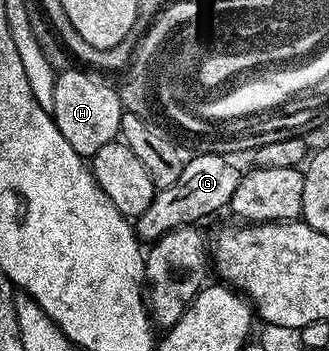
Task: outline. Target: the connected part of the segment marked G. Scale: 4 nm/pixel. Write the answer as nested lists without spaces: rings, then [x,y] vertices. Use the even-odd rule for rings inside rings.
[[[193,153],[185,161],[182,176],[170,184],[170,188],[156,191],[154,200],[140,218],[135,219],[134,229],[141,243],[157,242],[166,232],[177,230],[183,226],[196,226],[203,218],[216,214],[227,207],[232,201],[234,190],[238,188],[241,167],[235,166],[235,161],[229,160],[223,154]]]

